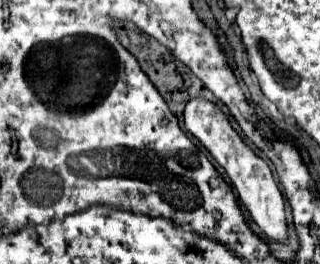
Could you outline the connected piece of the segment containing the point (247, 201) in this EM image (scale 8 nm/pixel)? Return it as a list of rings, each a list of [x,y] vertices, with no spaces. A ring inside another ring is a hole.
[[[190,99],[184,109],[184,123],[186,129],[210,151],[210,155],[218,161],[218,165],[224,167],[226,175],[230,177],[232,185],[238,191],[240,201],[246,205],[250,211],[254,223],[272,239],[284,241],[286,239],[286,215],[284,215],[284,199],[274,183],[272,171],[266,165],[264,159],[260,159],[244,141],[242,137],[232,129],[228,117],[212,103],[206,99]]]

